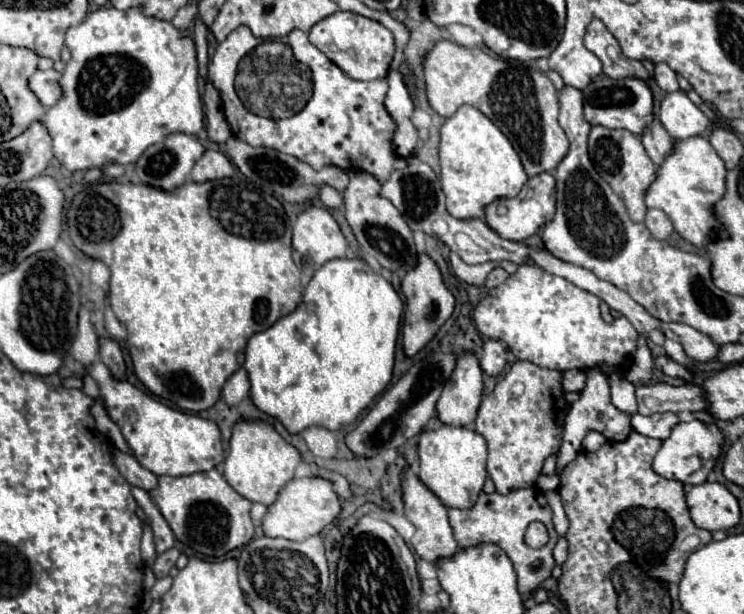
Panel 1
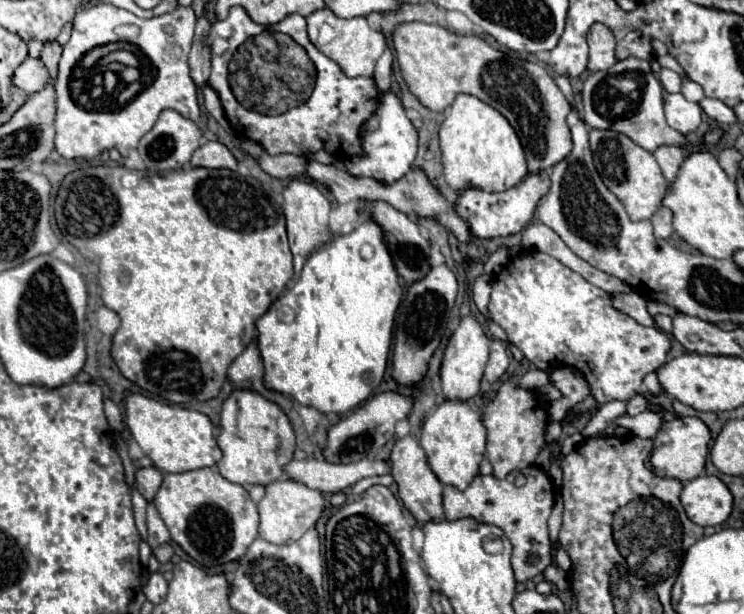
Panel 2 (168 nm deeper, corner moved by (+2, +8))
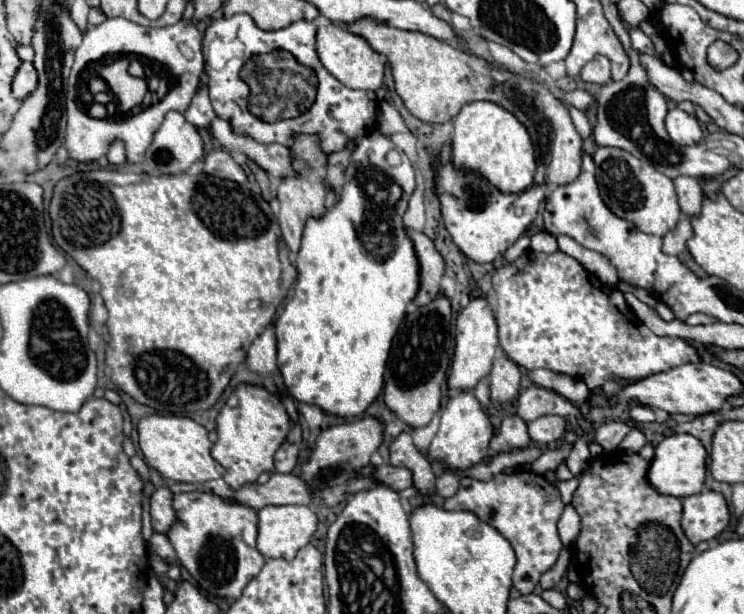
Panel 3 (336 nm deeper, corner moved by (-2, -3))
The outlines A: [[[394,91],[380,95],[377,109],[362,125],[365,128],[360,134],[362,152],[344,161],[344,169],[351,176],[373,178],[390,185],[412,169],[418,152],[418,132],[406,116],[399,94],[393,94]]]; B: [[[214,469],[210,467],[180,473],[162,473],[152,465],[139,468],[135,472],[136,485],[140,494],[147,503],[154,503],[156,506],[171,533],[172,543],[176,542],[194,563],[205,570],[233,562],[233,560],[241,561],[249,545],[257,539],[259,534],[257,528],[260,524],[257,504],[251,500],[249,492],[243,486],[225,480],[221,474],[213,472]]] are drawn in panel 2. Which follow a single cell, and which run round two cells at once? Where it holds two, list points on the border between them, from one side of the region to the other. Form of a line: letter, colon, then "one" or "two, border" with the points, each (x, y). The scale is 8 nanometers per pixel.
A: one
B: two, border (164, 473), (162, 482), (154, 495), (154, 502)

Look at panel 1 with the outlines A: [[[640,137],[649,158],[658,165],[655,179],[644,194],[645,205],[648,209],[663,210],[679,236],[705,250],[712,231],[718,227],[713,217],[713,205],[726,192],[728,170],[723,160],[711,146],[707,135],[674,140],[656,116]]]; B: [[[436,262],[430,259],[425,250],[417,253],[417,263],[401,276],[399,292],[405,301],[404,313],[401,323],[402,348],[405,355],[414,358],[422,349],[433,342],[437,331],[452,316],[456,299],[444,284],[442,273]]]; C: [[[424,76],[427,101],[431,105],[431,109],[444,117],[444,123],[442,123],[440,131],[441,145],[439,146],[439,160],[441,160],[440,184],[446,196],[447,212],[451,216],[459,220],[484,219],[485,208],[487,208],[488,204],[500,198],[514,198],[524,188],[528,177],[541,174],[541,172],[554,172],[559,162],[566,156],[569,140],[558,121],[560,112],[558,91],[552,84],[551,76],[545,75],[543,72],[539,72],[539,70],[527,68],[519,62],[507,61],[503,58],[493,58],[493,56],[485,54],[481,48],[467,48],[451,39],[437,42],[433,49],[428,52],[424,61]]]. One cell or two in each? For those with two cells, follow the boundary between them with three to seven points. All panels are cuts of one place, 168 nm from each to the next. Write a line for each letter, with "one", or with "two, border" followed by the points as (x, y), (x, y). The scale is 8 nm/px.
A: two, border (673, 139), (670, 152), (657, 164)
B: one
C: two, border (444, 119), (463, 104), (476, 107), (508, 139), (518, 155), (524, 172), (528, 176)

